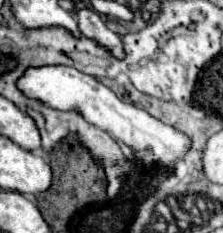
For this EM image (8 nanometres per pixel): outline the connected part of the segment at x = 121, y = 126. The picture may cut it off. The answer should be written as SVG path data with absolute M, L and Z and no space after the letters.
M66 65L28 67L24 75L18 77L16 87L22 91L22 95L40 101L46 107L80 113L88 123L110 133L110 137L116 139L116 143L125 155L138 157L137 161L145 170L160 169L162 165L174 167L178 159L190 149L190 139L184 133L160 123L144 109L120 101L106 85L102 85L92 75L86 75L74 67L66 67Z

